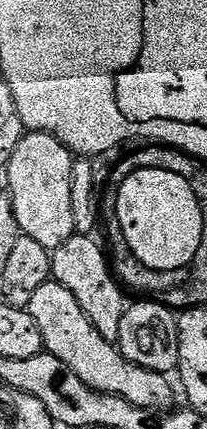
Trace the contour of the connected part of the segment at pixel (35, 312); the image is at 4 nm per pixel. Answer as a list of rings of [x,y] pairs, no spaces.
[[[56,282],[47,283],[32,296],[27,310],[31,318],[37,320],[43,334],[44,351],[59,358],[59,362],[71,366],[71,370],[75,370],[75,374],[79,374],[79,378],[96,392],[127,398],[127,402],[140,408],[169,410],[174,407],[170,377],[166,373],[147,370],[131,362],[116,344],[107,342],[107,338],[103,338],[103,334],[99,334],[99,330],[91,326],[91,318],[83,314],[71,290]]]

